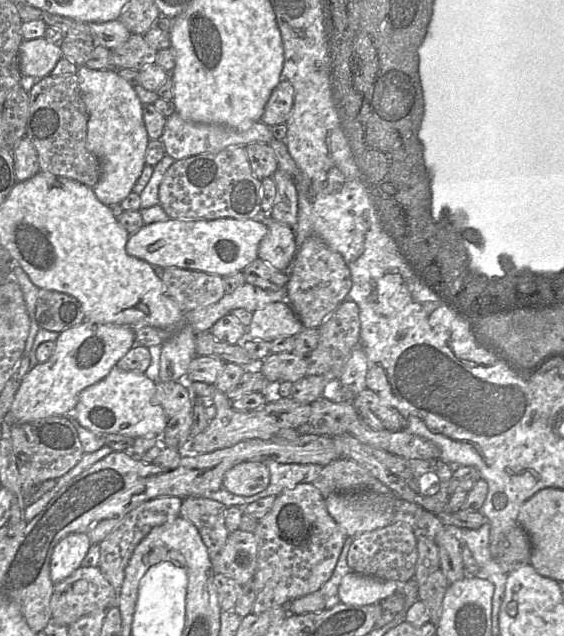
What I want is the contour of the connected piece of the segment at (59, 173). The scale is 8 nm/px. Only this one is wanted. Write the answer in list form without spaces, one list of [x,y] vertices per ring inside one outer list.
[[[49,74],[32,87],[25,136],[37,151],[40,172],[93,188],[101,178],[102,167],[87,147],[87,128],[88,112],[77,74],[57,77]]]

